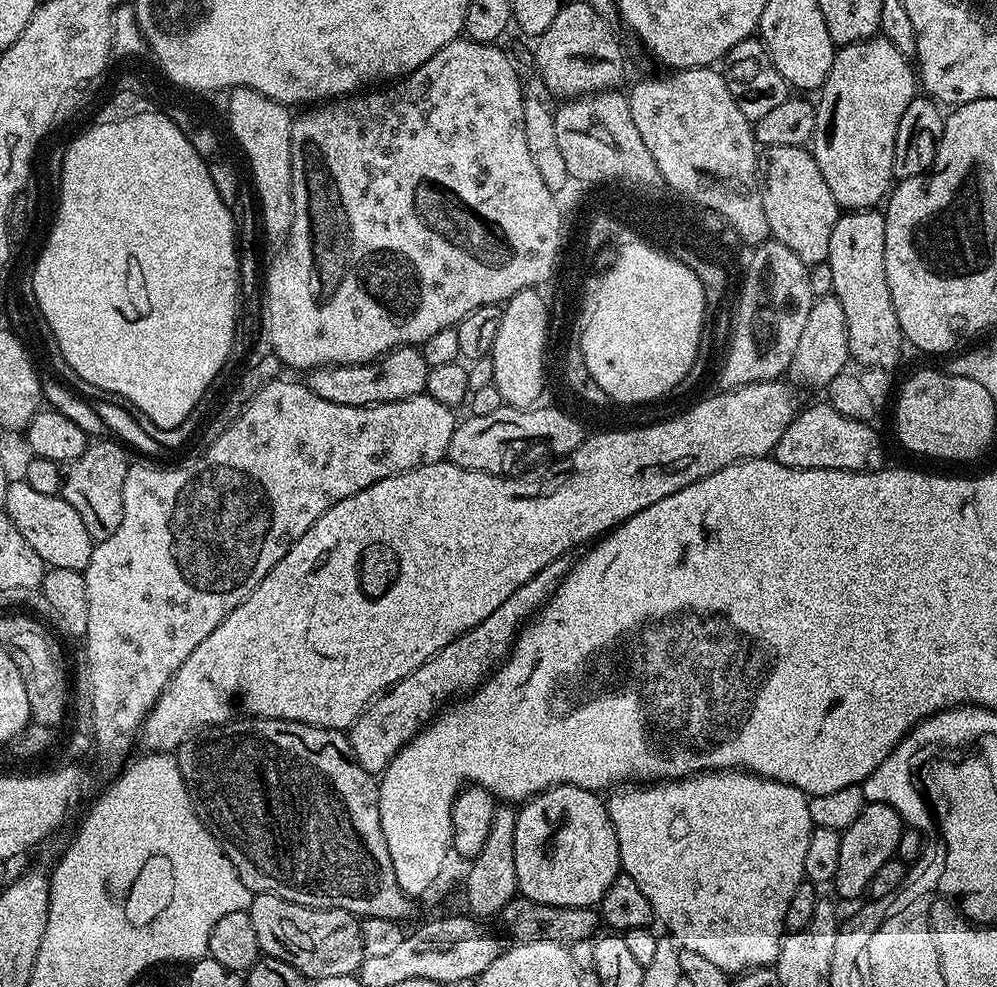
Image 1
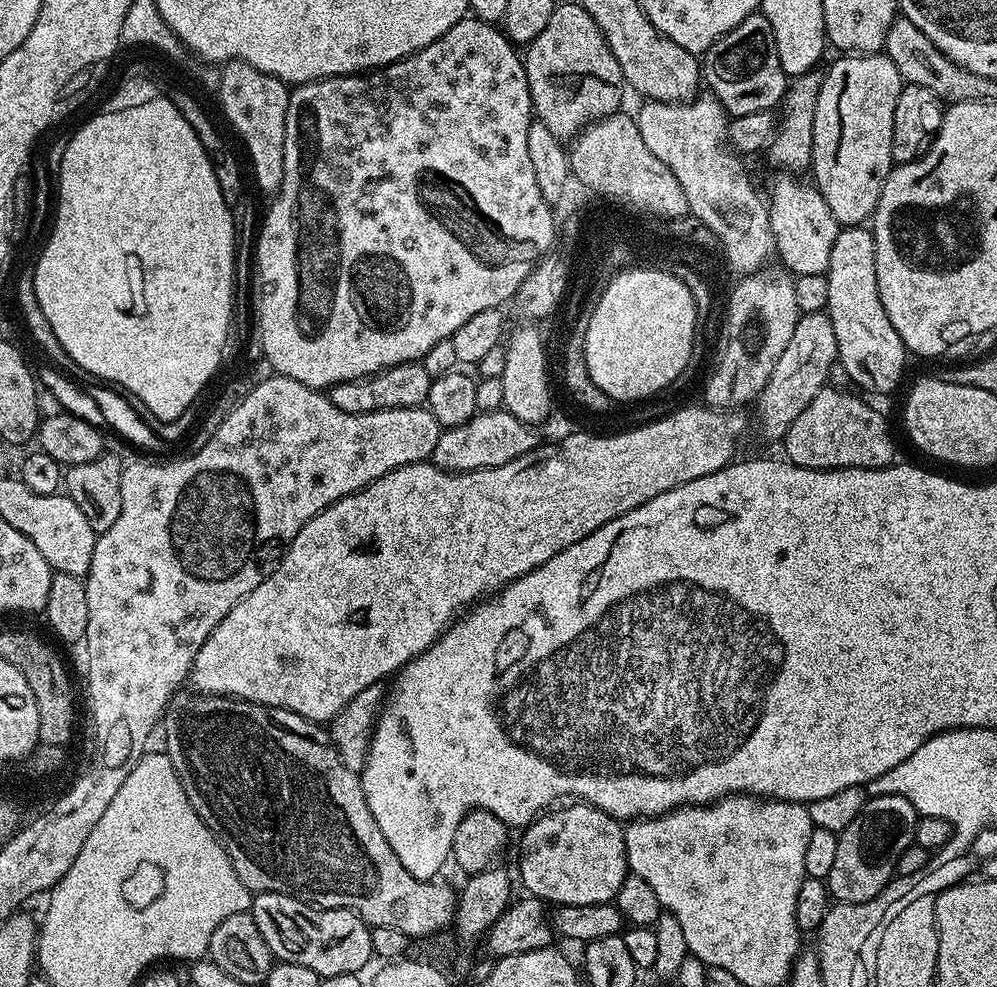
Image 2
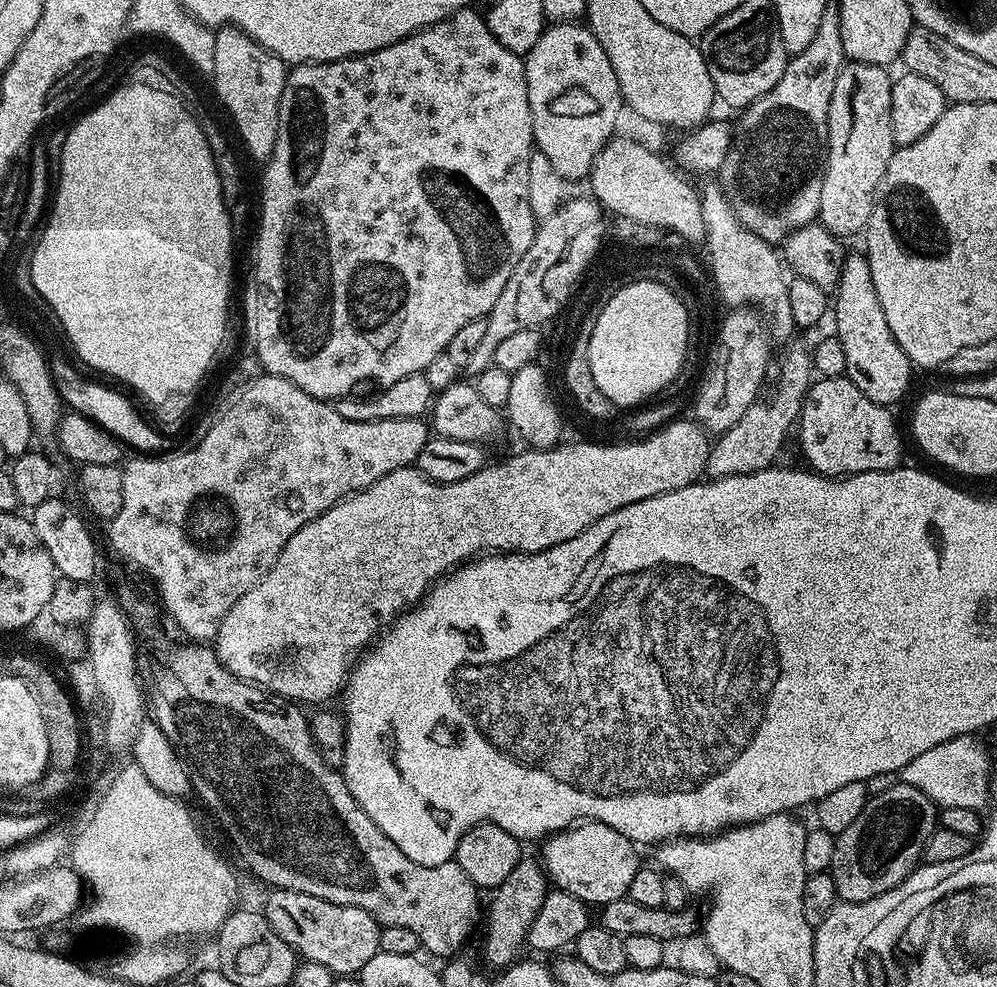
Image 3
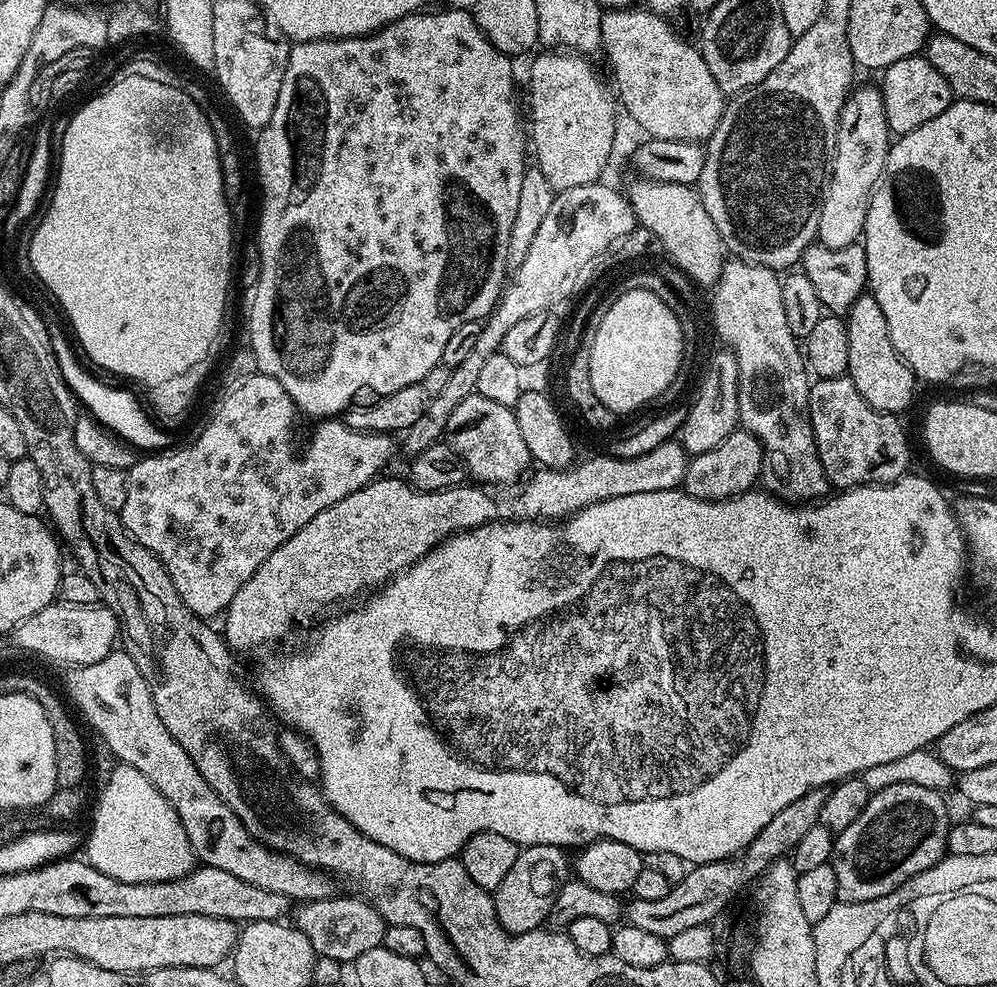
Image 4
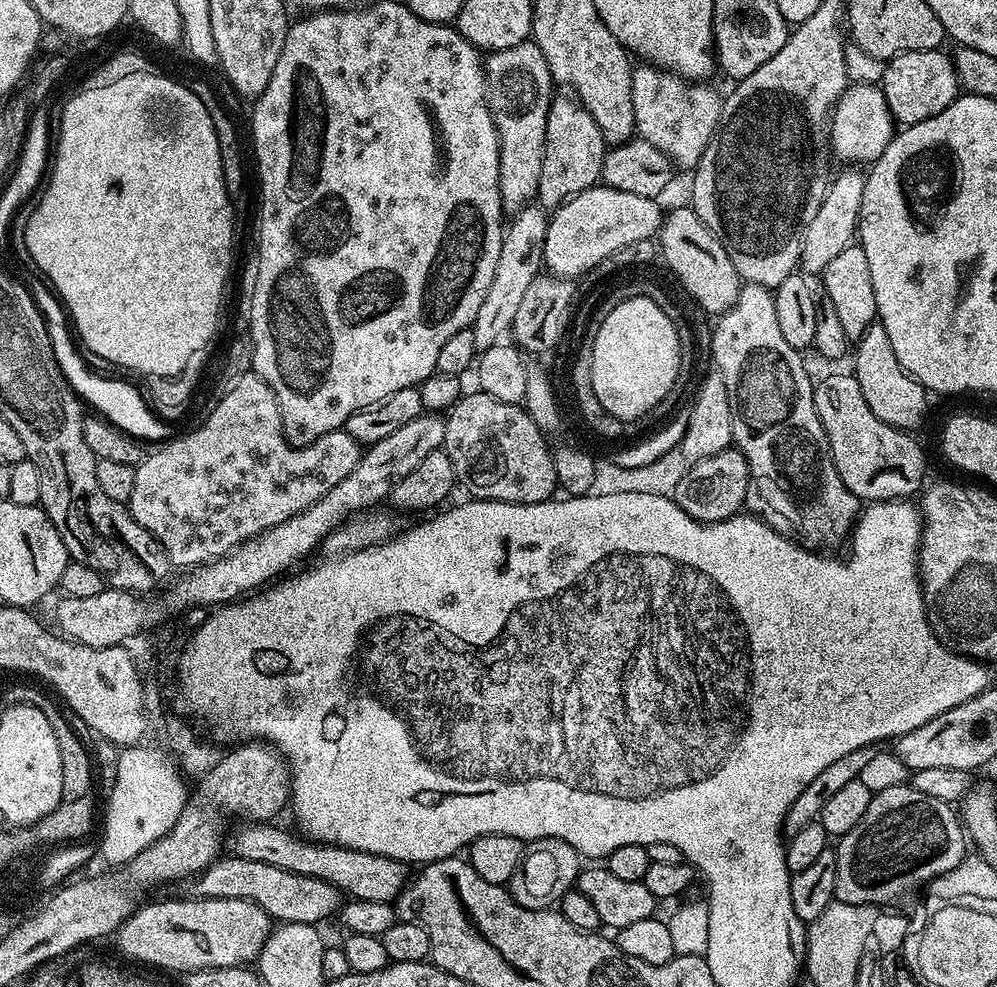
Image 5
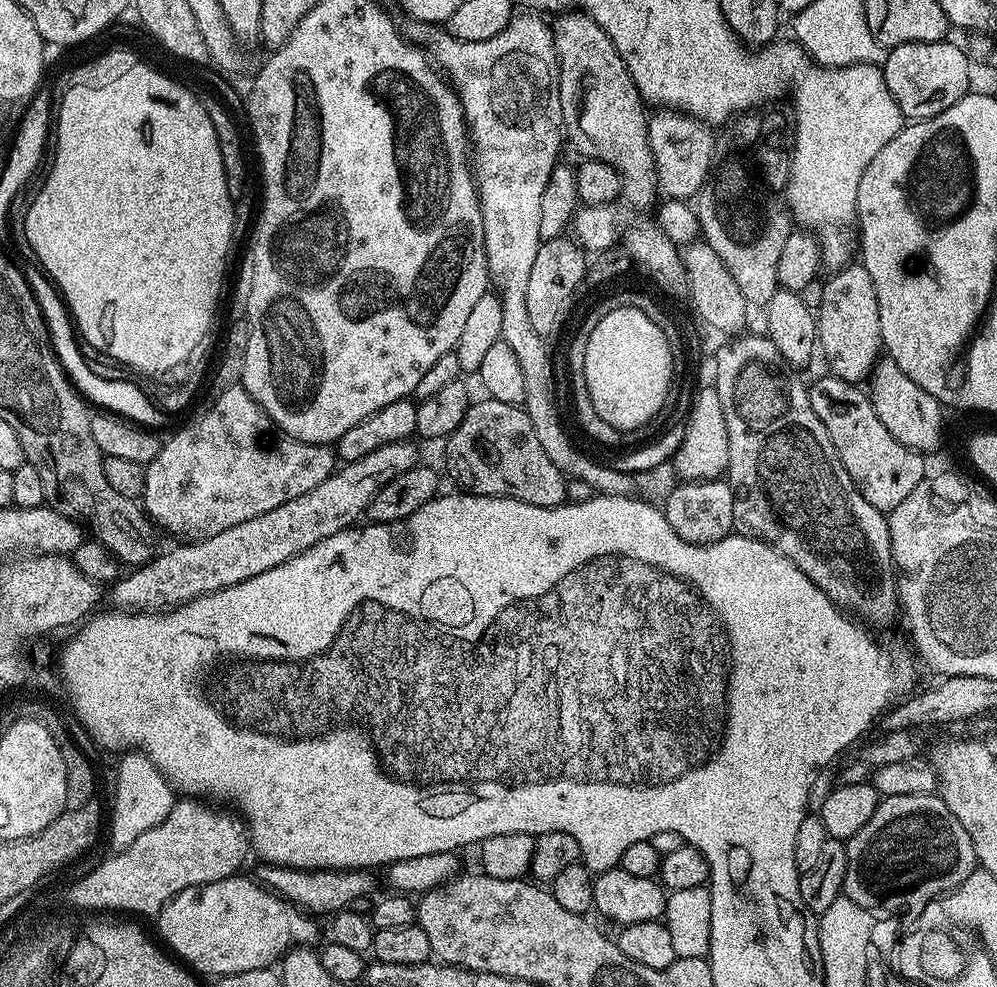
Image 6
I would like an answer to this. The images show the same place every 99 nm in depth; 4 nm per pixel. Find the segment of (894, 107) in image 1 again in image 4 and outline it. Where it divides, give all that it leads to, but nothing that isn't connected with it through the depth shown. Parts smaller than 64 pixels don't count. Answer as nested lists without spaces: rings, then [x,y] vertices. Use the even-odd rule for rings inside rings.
[[[853,87],[840,111],[836,150],[824,189],[822,214],[818,218],[816,235],[824,247],[849,248],[863,237],[872,192],[886,166],[889,147],[890,133],[879,87]]]

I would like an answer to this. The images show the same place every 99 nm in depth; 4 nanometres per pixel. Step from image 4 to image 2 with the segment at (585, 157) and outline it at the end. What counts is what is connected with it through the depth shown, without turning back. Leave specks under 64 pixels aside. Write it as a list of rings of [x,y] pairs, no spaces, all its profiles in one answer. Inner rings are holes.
[[[579,2],[557,3],[550,14],[550,22],[546,22],[542,34],[538,34],[538,38],[534,38],[532,43],[527,45],[522,59],[532,95],[535,119],[544,124],[546,130],[550,130],[550,134],[554,134],[557,140],[571,141],[588,125],[595,124],[606,116],[617,115],[621,111],[620,91],[625,91],[626,88],[622,66],[618,66],[618,58],[610,54],[610,46],[606,38],[602,38],[602,30],[598,30],[594,18],[590,18],[588,11]]]

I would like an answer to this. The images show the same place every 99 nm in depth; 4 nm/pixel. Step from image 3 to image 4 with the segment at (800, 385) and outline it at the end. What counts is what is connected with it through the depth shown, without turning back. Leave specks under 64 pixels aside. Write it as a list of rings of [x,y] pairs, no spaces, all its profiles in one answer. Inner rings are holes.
[[[737,430],[718,442],[714,450],[706,450],[706,454],[689,459],[682,488],[699,500],[730,500],[757,487],[763,465],[764,447],[758,438],[749,432]]]

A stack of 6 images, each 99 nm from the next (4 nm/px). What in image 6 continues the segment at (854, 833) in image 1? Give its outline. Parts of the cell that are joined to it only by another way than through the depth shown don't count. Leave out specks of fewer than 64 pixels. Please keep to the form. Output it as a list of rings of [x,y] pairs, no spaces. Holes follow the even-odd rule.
[[[939,795],[930,796],[885,796],[880,801],[878,810],[874,810],[874,818],[870,818],[870,822],[866,822],[866,826],[862,826],[862,830],[858,830],[858,834],[854,834],[846,841],[848,853],[846,854],[846,878],[844,879],[843,895],[848,899],[858,902],[858,906],[867,908],[870,912],[877,914],[889,914],[893,912],[896,916],[912,916],[908,918],[920,918],[924,911],[928,908],[931,900],[939,901],[945,894],[952,892],[960,883],[962,883],[971,872],[977,871],[978,865],[976,855],[974,854],[974,846],[970,842],[970,834],[966,834],[966,830],[962,830],[962,822],[958,822],[958,818],[954,818],[954,814],[950,814],[950,810],[946,806],[946,802],[940,799]]]

